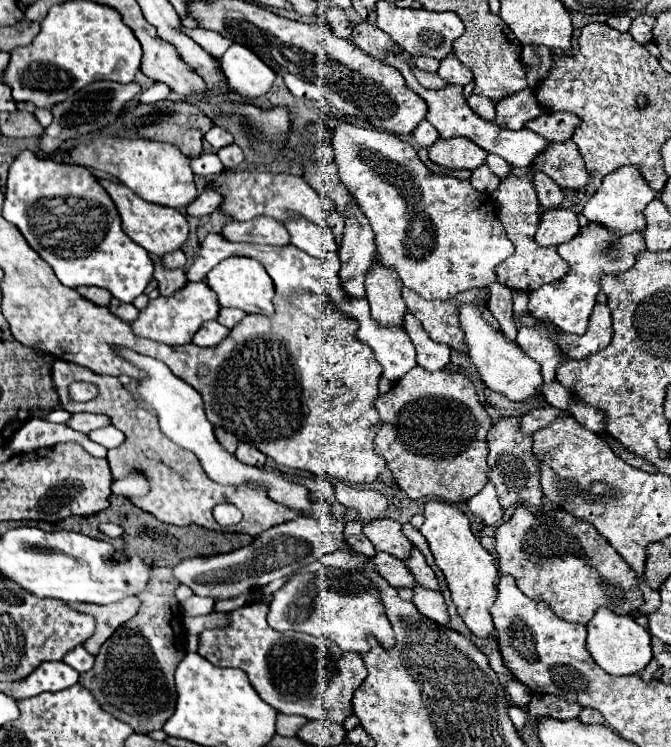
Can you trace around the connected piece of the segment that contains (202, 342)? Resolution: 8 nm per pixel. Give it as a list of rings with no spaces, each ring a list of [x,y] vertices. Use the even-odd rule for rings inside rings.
[[[205,322],[197,334],[193,336],[193,342],[197,346],[215,346],[219,344],[225,336],[229,334],[229,330],[225,326],[221,326],[219,322]]]

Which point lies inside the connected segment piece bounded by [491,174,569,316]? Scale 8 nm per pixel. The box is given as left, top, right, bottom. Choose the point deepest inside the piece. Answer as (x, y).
(531, 266)

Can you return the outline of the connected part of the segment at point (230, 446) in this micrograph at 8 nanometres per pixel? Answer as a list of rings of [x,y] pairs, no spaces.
[[[215,428],[215,438],[219,440],[219,444],[221,444],[229,454],[235,454],[235,448],[237,448],[237,440],[235,440],[235,436],[223,432],[221,428]]]

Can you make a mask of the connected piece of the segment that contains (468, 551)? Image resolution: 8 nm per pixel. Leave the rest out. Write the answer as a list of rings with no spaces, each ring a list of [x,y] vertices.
[[[427,500],[423,510],[425,522],[421,526],[421,534],[429,542],[429,548],[435,556],[435,564],[441,568],[441,572],[447,578],[451,598],[457,606],[459,616],[467,624],[467,628],[477,636],[495,636],[493,620],[489,614],[489,608],[495,602],[497,588],[497,566],[493,556],[479,544],[479,540],[471,532],[471,520],[465,512],[461,512],[457,506],[443,502],[443,500]]]

